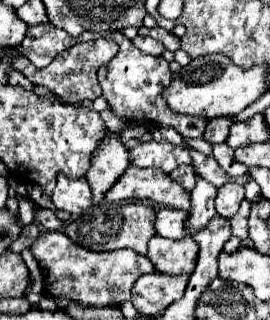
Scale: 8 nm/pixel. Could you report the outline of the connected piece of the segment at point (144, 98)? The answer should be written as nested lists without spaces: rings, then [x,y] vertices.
[[[104,32],[102,36],[114,40],[120,46],[118,54],[106,66],[102,66],[100,72],[98,72],[98,82],[102,86],[102,96],[106,98],[108,108],[118,118],[144,120],[144,122],[150,122],[154,126],[174,128],[186,140],[190,140],[190,138],[204,138],[204,128],[206,128],[206,122],[208,120],[204,120],[202,116],[176,116],[164,104],[164,100],[160,100],[160,92],[170,84],[170,78],[172,78],[172,72],[168,68],[168,62],[164,58],[160,58],[160,56],[142,54],[120,32]]]

